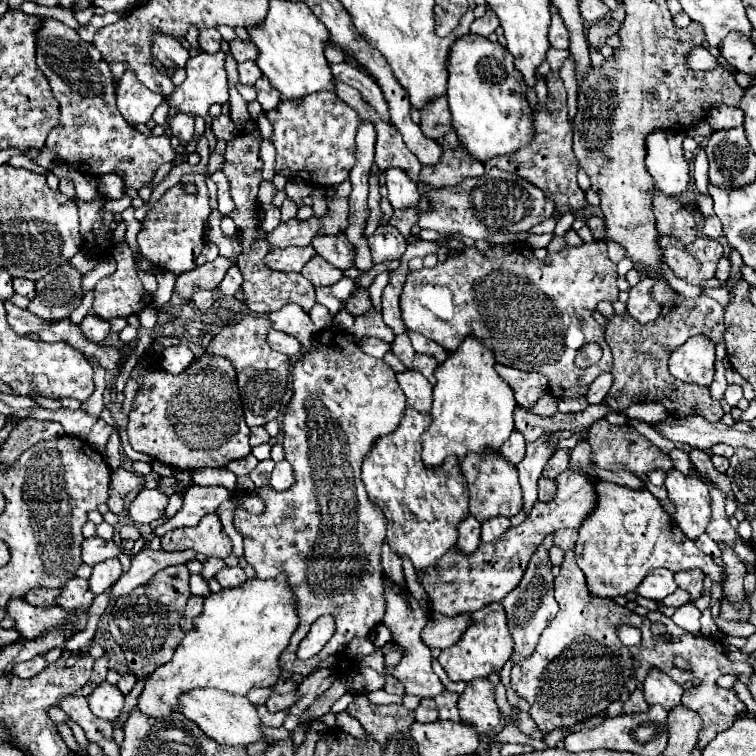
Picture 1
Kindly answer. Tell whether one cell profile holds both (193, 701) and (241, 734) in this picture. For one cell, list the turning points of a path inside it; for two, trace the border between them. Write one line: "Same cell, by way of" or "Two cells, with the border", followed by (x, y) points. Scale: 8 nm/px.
Same cell, by way of (216, 718)

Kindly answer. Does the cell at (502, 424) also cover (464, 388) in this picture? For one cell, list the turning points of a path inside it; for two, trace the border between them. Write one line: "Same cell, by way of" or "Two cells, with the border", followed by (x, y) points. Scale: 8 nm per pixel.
Same cell, by way of (478, 413)

